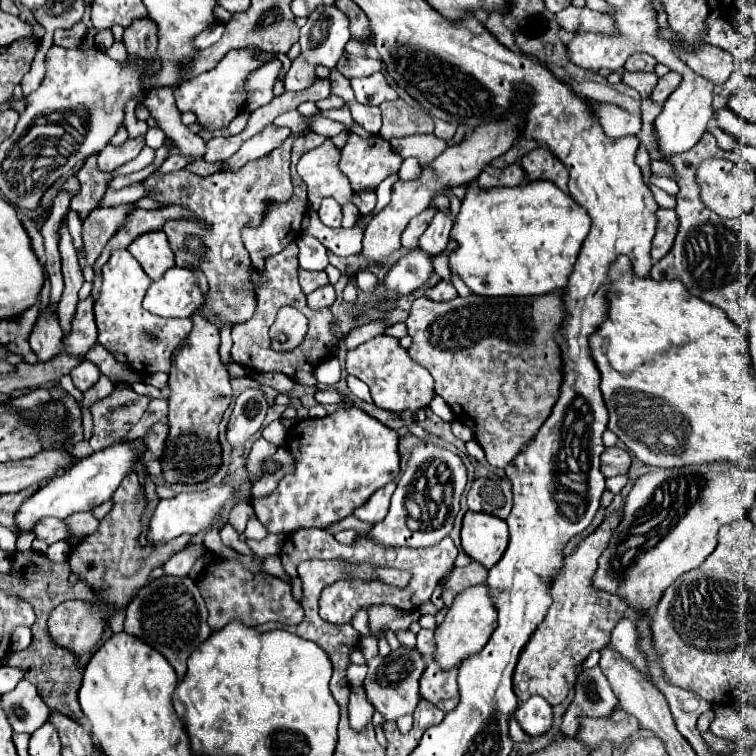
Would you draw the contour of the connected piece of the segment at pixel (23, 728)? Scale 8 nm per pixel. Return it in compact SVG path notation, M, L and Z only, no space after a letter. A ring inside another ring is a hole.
M28 680L20 682L12 692L4 694L2 706L8 714L8 720L14 732L32 734L48 720L48 714L50 714L50 708L36 692L36 686L32 686Z

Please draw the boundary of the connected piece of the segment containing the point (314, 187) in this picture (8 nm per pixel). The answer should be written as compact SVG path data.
M330 138L322 146L306 152L296 165L300 178L308 186L310 208L318 210L324 198L334 198L340 206L352 202L352 188L348 178L338 168L340 150L332 144Z

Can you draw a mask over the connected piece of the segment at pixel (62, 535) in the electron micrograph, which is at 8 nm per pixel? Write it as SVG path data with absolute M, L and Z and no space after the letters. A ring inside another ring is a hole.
M44 518L44 520L40 520L36 524L34 534L36 534L36 538L42 538L44 542L54 544L54 542L60 542L60 540L66 540L68 538L68 526L66 526L64 520Z

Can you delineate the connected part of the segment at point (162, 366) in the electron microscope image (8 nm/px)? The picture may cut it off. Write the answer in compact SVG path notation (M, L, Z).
M116 250L102 268L102 288L94 304L98 326L98 342L104 344L112 356L142 376L154 372L170 372L174 350L188 338L192 330L190 318L160 318L142 308L142 298L152 284L142 266L128 250Z

